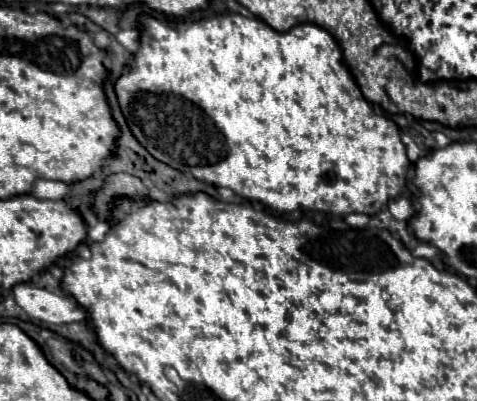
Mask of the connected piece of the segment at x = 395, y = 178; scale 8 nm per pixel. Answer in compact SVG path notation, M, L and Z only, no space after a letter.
M241 14L211 16L197 22L173 22L173 20L157 20L149 16L143 16L141 20L145 28L141 32L141 48L135 54L135 68L131 68L115 82L115 92L131 132L153 158L169 164L175 170L191 172L197 180L209 182L213 186L231 188L237 196L247 200L257 200L275 212L319 210L337 216L347 216L351 212L363 212L375 216L389 204L389 198L397 200L401 198L401 194L405 198L411 196L405 178L407 170L411 168L411 162L405 154L405 144L401 142L399 126L393 120L373 112L371 104L363 98L355 78L351 76L347 64L343 62L343 52L339 44L327 30L315 24L299 24L289 32L277 32L271 26L267 26L263 20L245 18Z

